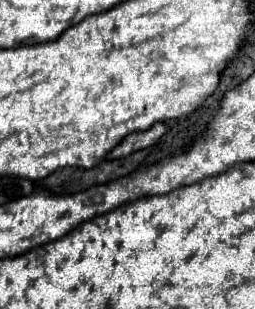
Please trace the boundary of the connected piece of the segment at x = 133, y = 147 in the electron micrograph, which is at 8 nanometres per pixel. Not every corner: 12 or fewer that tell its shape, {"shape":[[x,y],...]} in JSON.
{"shape":[[164,123],[150,127],[146,133],[126,137],[108,159],[126,157],[154,145],[164,135]]}

